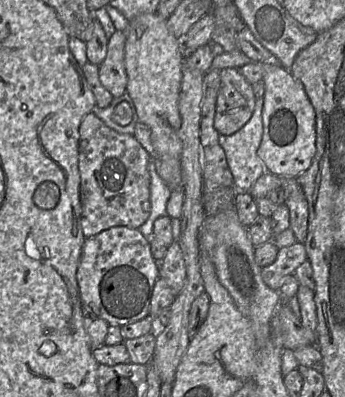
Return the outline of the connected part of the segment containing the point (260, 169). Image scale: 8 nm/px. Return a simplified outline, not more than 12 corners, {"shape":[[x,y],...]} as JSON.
{"shape":[[263,99],[251,119],[219,135],[237,191],[249,192],[269,172],[257,154],[263,136]]}

